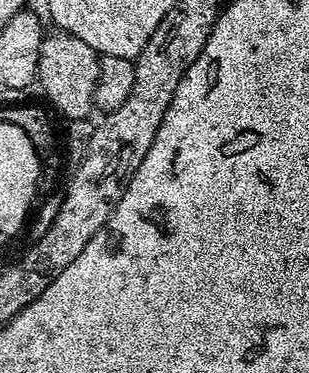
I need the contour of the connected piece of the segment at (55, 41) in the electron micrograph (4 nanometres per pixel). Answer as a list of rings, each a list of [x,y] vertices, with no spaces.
[[[48,33],[43,36],[35,82],[44,90],[45,97],[52,102],[51,110],[57,116],[65,115],[65,120],[68,121],[87,119],[94,111],[94,85],[98,85],[100,55],[74,35],[55,34]]]

